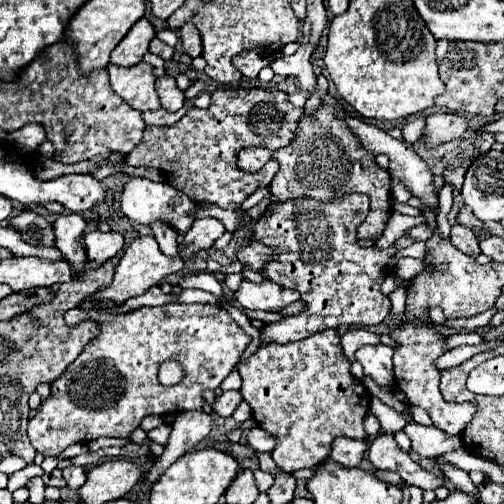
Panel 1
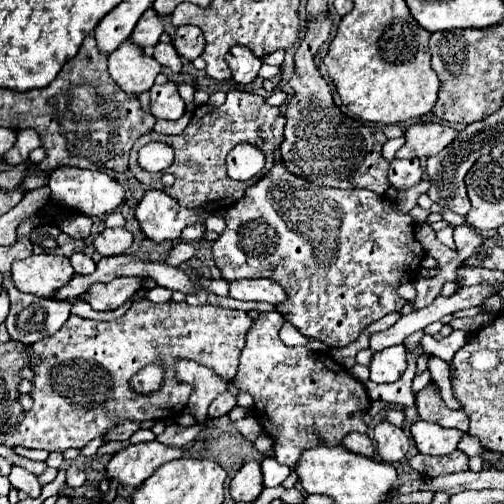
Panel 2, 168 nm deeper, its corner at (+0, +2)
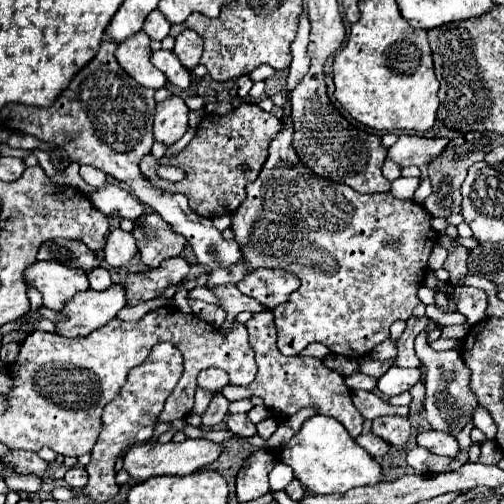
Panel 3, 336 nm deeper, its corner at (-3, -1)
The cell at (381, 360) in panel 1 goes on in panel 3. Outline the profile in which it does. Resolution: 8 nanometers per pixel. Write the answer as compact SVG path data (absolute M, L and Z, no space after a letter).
M392 365L380 379L378 379L378 389L392 397L400 395L402 391L410 391L416 381L420 381L420 369L406 369L406 367L396 367Z

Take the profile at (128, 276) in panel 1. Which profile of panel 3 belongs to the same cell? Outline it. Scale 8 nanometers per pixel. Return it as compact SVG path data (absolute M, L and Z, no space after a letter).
M120 283L110 285L106 291L80 291L70 303L66 303L64 313L68 319L56 323L56 333L64 337L88 335L112 321L122 307L126 307L126 291Z

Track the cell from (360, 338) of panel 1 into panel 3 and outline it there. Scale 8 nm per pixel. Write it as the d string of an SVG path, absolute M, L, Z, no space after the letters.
M458 285L454 287L454 303L456 303L456 311L460 311L468 319L468 325L476 325L486 317L484 311L488 305L488 297L484 289Z

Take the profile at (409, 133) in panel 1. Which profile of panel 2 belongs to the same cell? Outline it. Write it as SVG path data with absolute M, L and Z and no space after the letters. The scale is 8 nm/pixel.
M403 136L401 138L393 138L393 140L387 140L387 144L383 146L383 150L381 150L381 154L383 154L383 158L387 160L387 162L391 162L393 158L395 158L395 152L401 148L401 144L403 144L405 140L403 140Z

